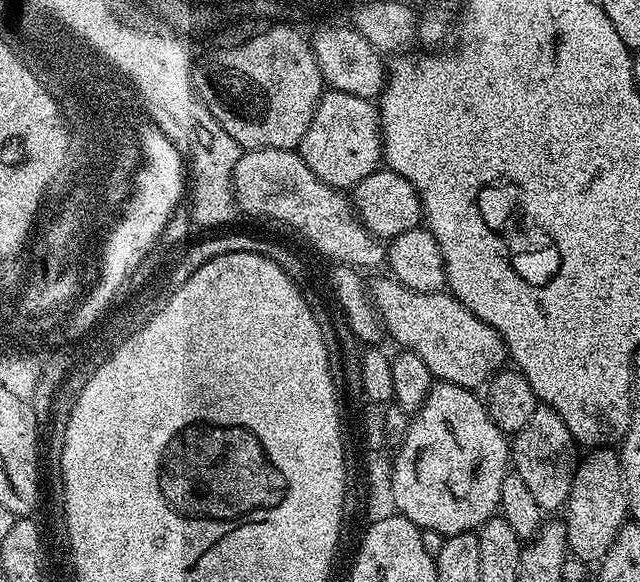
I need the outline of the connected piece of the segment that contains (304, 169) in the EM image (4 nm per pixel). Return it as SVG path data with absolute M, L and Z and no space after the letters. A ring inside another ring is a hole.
M250 148L241 151L232 171L232 193L236 195L237 209L245 217L265 216L268 220L277 220L278 223L293 228L314 251L329 256L329 261L350 264L357 270L376 268L379 264L381 267L385 263L385 245L377 242L372 233L364 229L363 222L352 207L351 199L343 191L331 188L326 182L319 180L314 170L306 166L299 151L286 148Z

